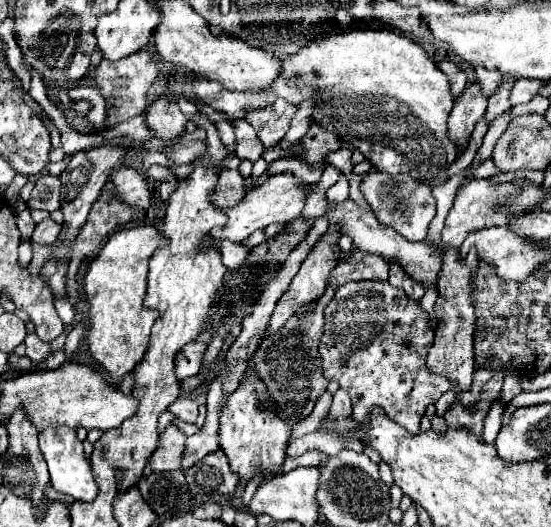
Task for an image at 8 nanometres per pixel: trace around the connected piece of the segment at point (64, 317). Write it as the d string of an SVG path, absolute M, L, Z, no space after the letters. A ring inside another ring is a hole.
M55 299L54 306L64 325L69 325L74 321L75 310L68 299Z

